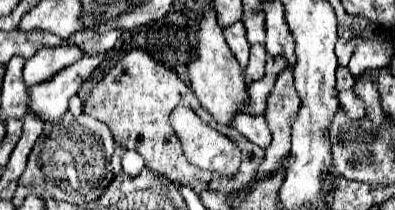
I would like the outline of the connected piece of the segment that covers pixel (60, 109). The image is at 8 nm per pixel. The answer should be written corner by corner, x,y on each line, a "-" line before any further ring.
84,55
78,63
58,71
52,79
30,87
28,91
28,113
38,115
46,121
58,121
68,111
68,99
78,93
80,85
92,77
92,71
106,59
100,55

